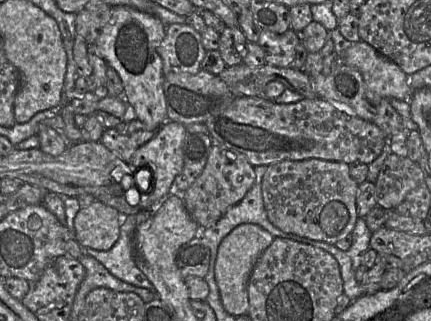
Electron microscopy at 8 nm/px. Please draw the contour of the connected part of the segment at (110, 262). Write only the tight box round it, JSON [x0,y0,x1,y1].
[81,215,151,289]

